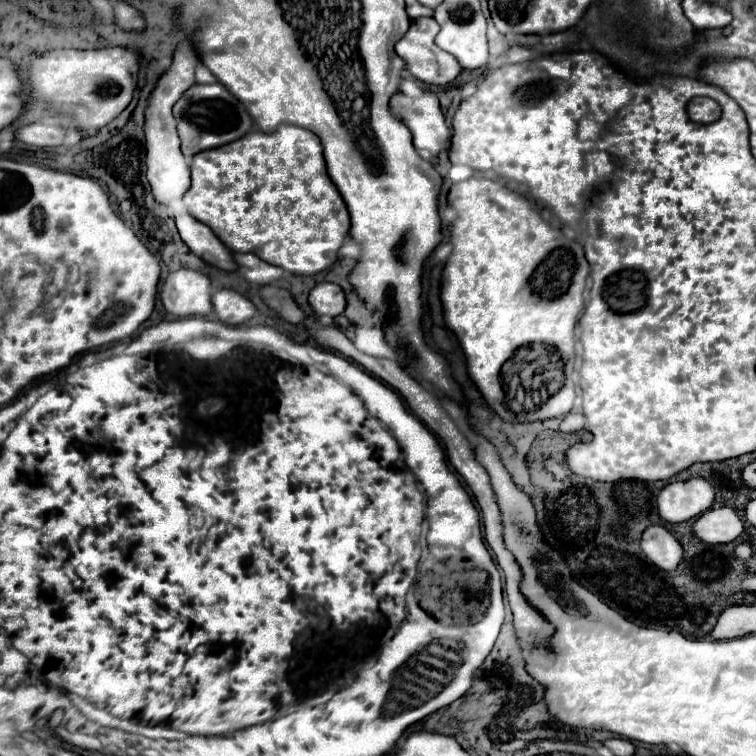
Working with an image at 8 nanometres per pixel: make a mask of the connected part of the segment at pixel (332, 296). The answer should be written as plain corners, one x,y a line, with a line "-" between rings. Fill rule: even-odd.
321,282
309,294
309,304
317,316
339,316
345,310
345,294
337,284

